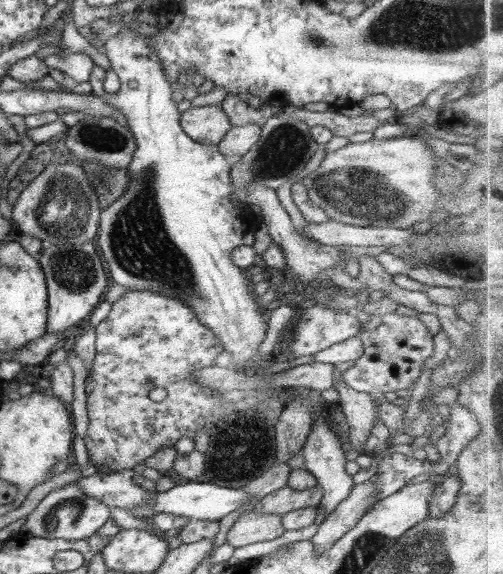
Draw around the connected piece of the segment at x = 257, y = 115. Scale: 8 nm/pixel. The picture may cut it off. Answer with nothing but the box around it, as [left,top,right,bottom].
[218,93,274,127]

